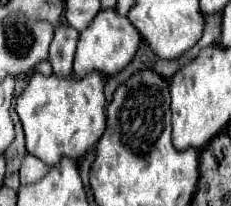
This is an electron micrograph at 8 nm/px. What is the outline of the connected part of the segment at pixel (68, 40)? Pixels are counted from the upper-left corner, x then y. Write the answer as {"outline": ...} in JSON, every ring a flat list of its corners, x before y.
{"outline":[[60,25,60,29,54,33,54,39,50,45,50,57,48,57,56,75,68,75,72,71,76,43,78,43,78,31,72,27]]}

